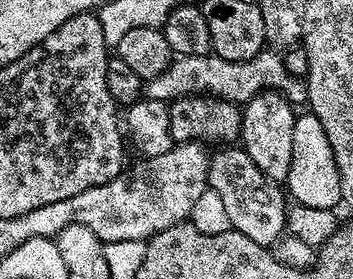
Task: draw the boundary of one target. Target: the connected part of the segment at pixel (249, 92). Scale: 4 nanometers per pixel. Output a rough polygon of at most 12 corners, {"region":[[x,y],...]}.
{"region":[[271,49],[246,61],[175,57],[145,95],[208,94],[243,106],[274,90],[294,106],[308,88]]}

